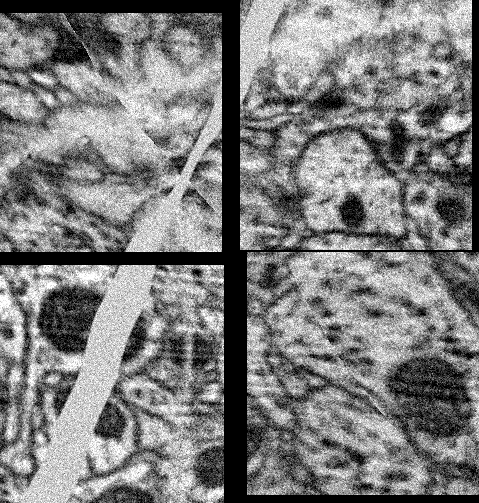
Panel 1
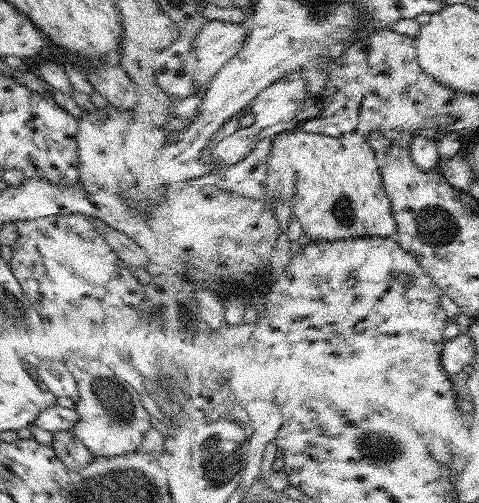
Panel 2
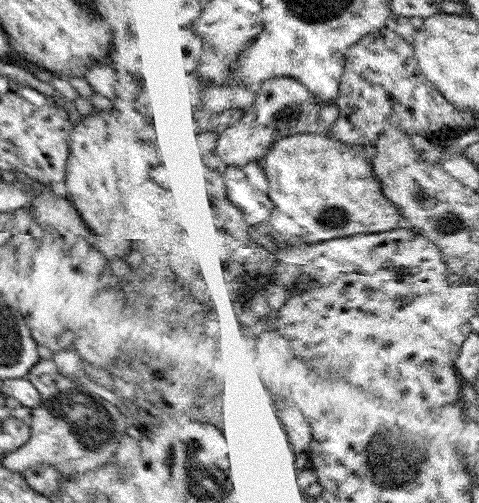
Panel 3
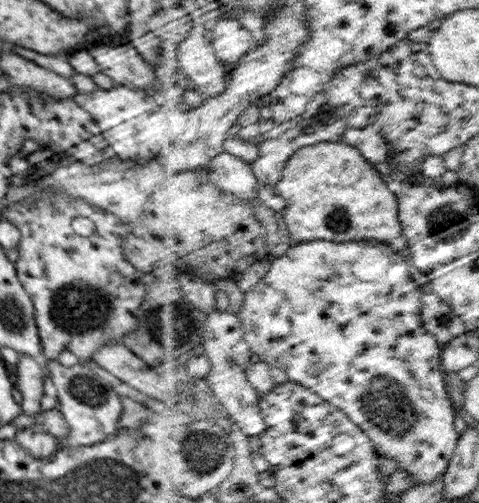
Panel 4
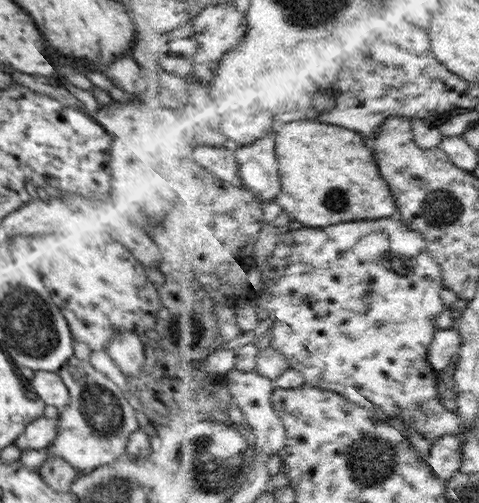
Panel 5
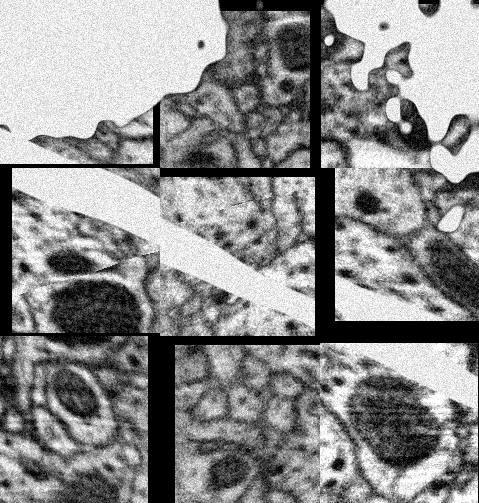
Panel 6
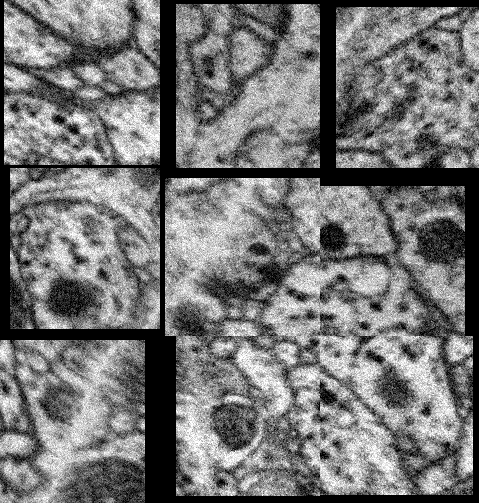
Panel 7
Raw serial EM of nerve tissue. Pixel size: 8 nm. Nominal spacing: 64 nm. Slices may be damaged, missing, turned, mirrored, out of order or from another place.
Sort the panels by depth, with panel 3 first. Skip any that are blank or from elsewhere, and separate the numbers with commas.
3, 5, 2, 7, 4, 1, 6

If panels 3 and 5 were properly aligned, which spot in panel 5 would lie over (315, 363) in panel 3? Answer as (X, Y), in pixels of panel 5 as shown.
(308, 371)

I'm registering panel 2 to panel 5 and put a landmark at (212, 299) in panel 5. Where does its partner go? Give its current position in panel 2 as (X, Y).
(200, 295)

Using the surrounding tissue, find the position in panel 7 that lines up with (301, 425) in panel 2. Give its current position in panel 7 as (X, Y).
(315, 408)

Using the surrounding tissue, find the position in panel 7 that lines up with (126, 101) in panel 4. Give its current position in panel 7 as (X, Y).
(127, 101)

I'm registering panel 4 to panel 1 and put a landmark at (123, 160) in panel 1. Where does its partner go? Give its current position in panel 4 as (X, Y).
(131, 144)

